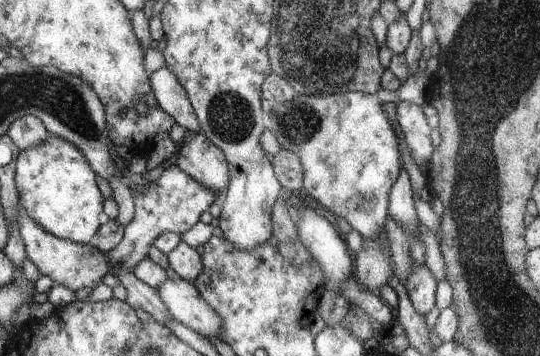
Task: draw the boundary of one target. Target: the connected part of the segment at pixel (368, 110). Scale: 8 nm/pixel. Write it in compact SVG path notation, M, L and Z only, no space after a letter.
M362 92L316 96L299 94L277 107L275 116L278 127L273 135L282 150L290 150L299 157L303 167L304 191L322 207L344 218L364 241L374 240L389 218L389 193L403 166L397 135L377 96Z

